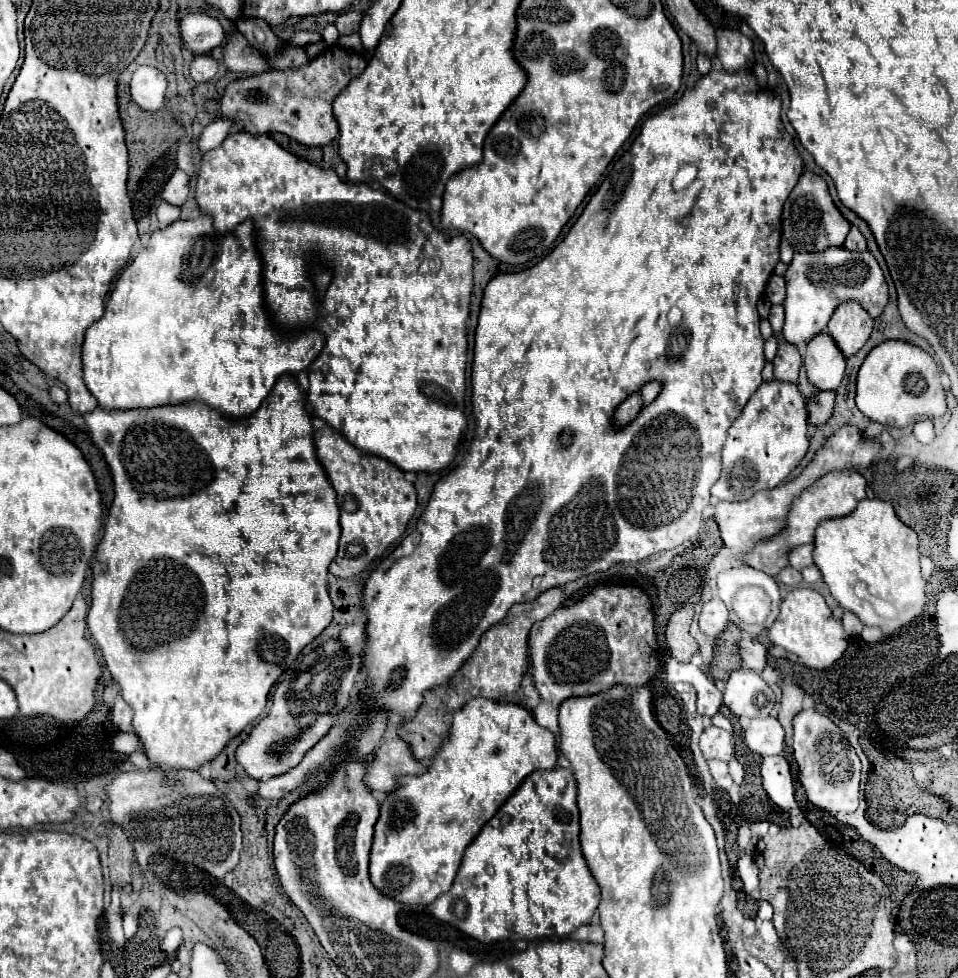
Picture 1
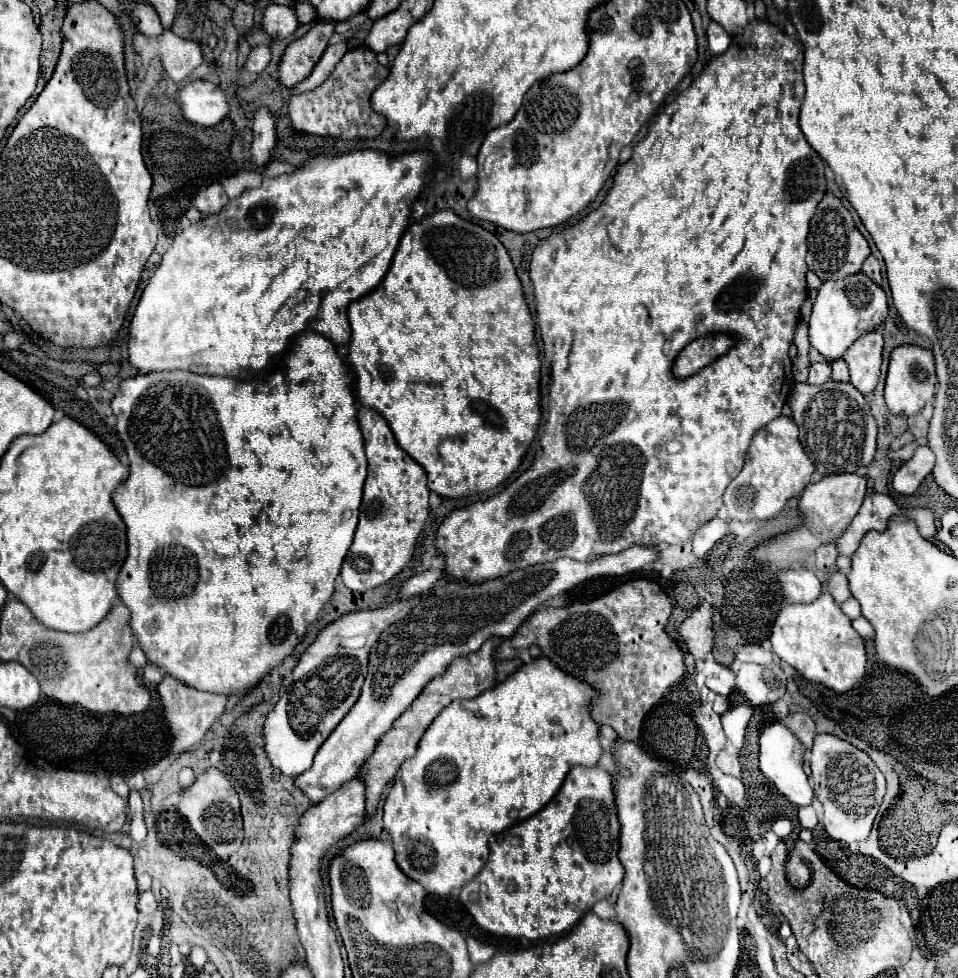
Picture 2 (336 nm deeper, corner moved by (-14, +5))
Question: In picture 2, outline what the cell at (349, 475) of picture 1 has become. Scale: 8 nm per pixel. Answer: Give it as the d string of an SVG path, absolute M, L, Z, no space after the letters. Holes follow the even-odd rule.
M361 408L357 420L365 438L369 474L363 488L359 526L349 554L343 560L341 578L347 588L365 592L389 582L409 562L417 536L429 516L429 488L425 470L399 448L389 424L379 412Z

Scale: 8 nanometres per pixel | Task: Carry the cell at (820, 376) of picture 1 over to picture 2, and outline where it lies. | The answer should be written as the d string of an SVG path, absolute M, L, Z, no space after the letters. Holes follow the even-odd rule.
M843 358L833 360L831 368L833 368L833 380L843 380L843 382L849 380L849 370L847 370L847 364Z

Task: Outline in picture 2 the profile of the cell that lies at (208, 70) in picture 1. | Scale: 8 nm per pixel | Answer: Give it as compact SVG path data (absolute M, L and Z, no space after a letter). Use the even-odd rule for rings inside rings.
M255 46L249 54L249 58L245 60L243 64L243 70L245 72L253 72L253 74L259 74L265 70L265 66L269 64L271 60L271 52L269 52L269 46Z

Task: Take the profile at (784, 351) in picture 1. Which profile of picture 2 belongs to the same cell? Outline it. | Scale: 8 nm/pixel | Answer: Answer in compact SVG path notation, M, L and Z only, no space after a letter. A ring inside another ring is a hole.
M815 362L809 368L809 384L823 384L831 376L831 366L827 362Z

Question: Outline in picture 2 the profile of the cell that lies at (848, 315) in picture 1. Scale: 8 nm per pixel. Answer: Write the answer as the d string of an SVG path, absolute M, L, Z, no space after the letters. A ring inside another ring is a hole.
M873 330L863 334L859 342L853 342L849 350L843 354L843 360L851 372L851 384L861 394L871 394L879 382L879 368L881 368L881 352L883 352L883 336L881 332Z

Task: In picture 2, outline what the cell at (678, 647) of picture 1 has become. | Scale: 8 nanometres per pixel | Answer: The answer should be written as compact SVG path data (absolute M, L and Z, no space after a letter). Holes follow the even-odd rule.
M705 602L693 610L689 618L685 618L679 626L679 634L687 644L689 652L695 660L707 658L713 648L713 630L711 630L711 606Z

